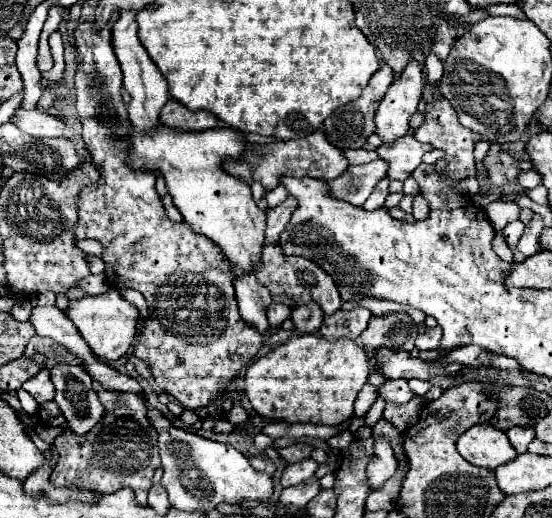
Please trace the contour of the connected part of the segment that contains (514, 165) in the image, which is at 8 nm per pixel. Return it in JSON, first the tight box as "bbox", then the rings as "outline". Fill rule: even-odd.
{"bbox":[483,144,527,196],"outline":[[[491,144],[487,156],[483,158],[483,166],[489,174],[489,192],[495,188],[503,188],[501,196],[527,194],[527,190],[517,182],[521,174],[519,160],[515,160],[507,150],[503,150],[501,144]]]}

